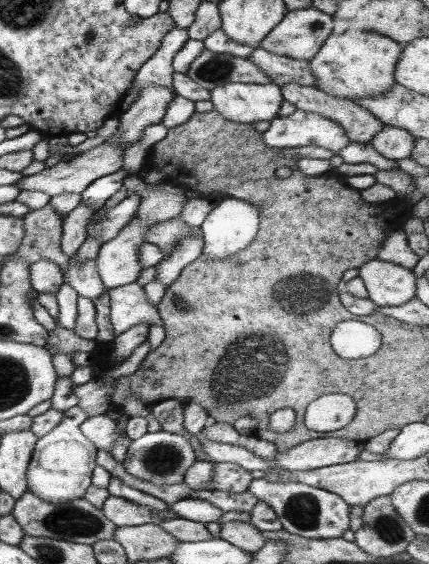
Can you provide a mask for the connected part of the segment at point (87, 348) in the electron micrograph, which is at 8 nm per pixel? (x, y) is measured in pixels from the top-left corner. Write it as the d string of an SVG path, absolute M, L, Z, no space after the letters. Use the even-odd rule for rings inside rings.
M59 325L48 332L45 348L49 354L53 355L56 352L71 355L75 352L93 352L97 348L96 340L83 339L79 337L73 329L65 329Z

